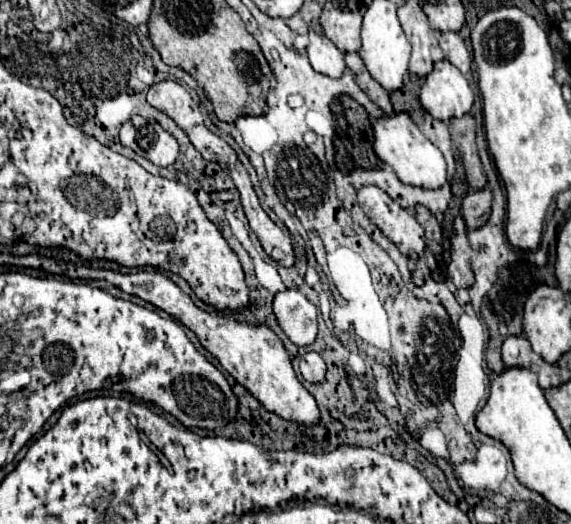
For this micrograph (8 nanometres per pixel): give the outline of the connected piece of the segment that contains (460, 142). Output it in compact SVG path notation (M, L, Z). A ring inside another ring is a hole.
M463 114L461 118L451 118L449 132L451 132L453 144L457 146L457 150L461 154L469 186L473 190L485 188L487 176L483 172L483 166L481 166L481 160L477 154L477 144L475 144L475 118L471 114Z

